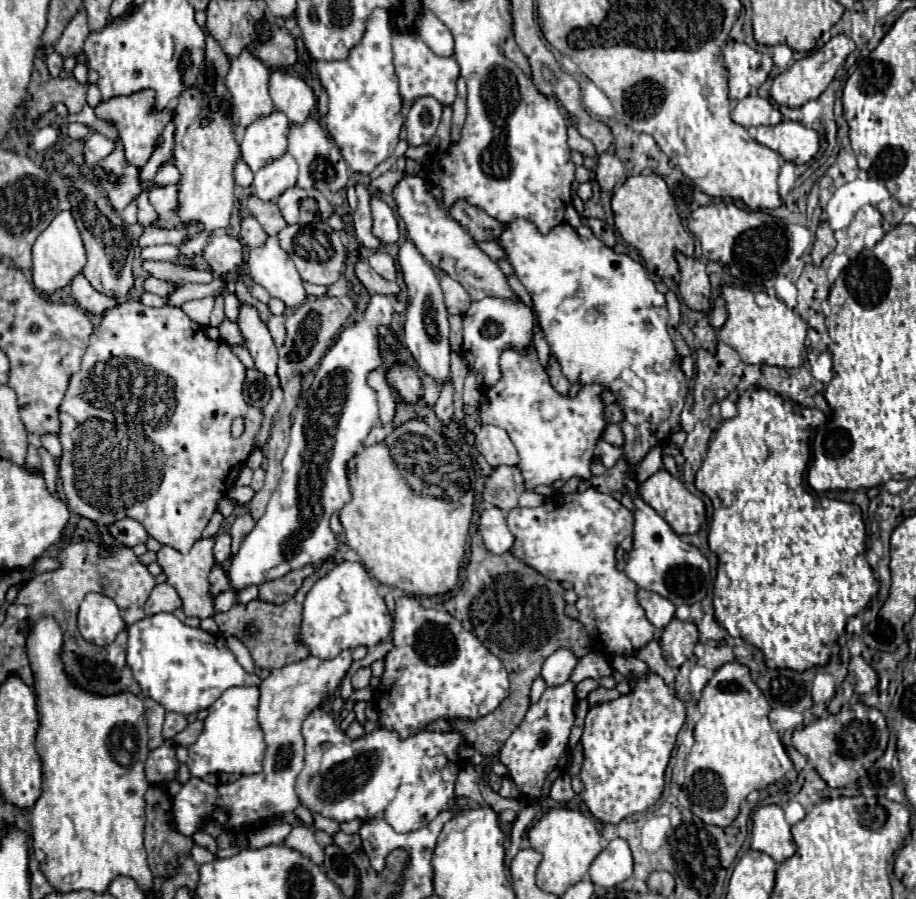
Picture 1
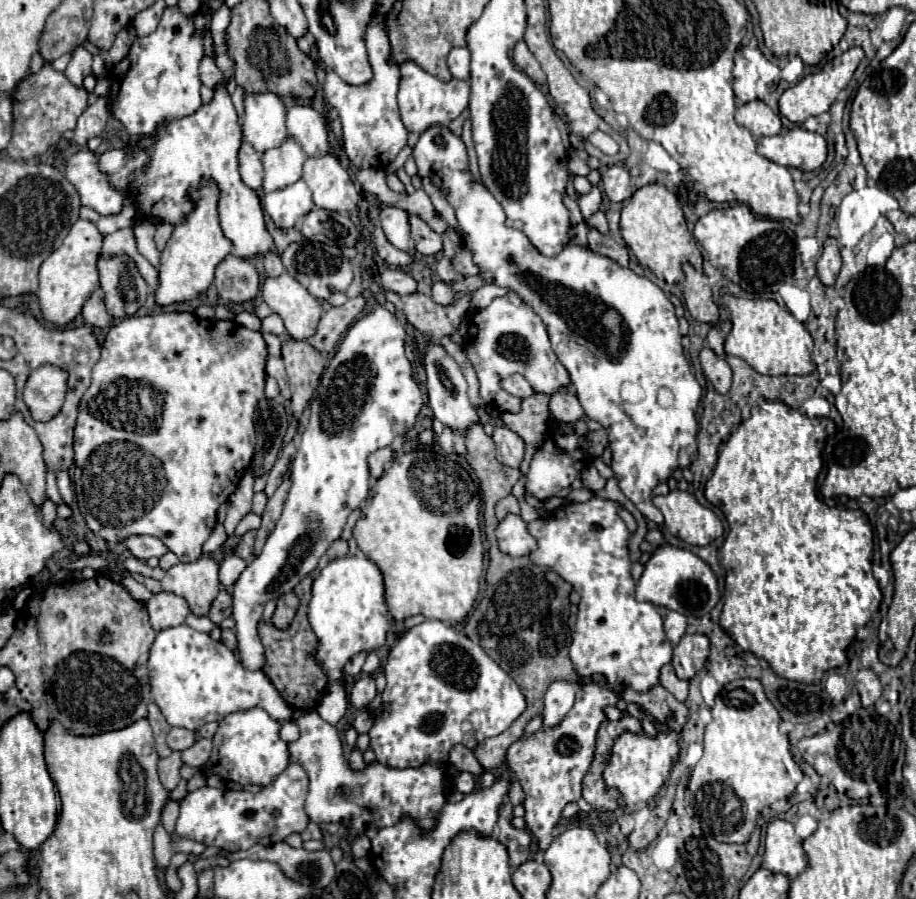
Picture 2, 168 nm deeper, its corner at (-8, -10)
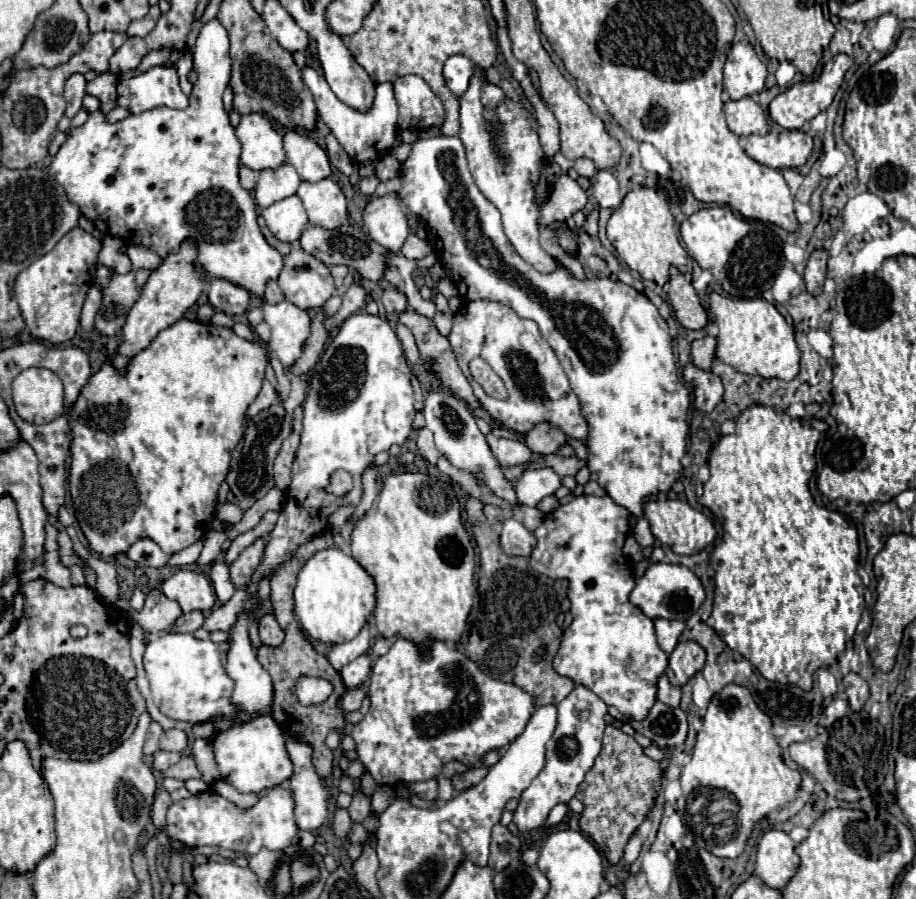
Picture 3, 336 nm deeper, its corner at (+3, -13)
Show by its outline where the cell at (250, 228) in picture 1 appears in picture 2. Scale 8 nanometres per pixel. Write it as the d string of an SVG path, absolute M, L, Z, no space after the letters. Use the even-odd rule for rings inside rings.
M265 252L263 254L263 266L265 266L265 272L269 276L279 276L285 270L283 264L281 264L279 254L275 254L275 252Z

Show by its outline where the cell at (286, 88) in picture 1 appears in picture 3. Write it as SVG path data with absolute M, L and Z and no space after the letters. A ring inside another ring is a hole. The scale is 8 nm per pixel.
M290 129L284 135L284 149L286 161L298 171L304 181L316 183L320 179L332 177L332 167L326 151L320 149L312 137Z

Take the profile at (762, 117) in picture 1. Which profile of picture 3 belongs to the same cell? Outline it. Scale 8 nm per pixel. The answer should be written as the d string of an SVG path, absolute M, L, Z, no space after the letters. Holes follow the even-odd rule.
M752 97L724 103L724 113L726 113L730 131L740 137L748 137L752 133L756 133L756 135L768 133L766 113L760 107L760 103L756 103Z

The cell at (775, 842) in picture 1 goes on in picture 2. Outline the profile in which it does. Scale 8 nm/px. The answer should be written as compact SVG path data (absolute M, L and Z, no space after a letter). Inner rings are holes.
M773 820L765 832L763 868L781 872L789 878L801 874L807 866L807 854L801 846L801 838L795 836L793 824L787 820Z

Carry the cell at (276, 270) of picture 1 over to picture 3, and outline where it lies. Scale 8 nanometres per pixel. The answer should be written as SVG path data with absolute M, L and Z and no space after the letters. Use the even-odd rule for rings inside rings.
M286 299L278 305L262 303L262 311L264 321L272 331L272 339L268 343L272 355L280 359L284 367L292 367L292 363L302 355L304 341L310 335L308 313Z

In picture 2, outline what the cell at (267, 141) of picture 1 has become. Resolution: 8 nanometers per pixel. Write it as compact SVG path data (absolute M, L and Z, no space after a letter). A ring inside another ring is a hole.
M287 136L287 140L279 148L271 148L261 154L261 162L265 168L263 178L263 190L279 190L285 188L301 178L301 166L307 154L299 144L295 144L293 136Z

